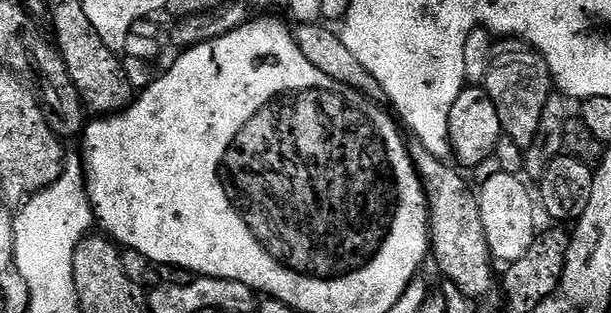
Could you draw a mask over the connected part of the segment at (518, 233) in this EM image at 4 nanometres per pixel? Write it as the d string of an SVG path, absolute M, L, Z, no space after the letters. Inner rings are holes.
M496 170L494 174L484 181L483 188L478 188L477 198L481 209L481 225L491 250L492 260L499 262L500 259L500 264L506 265L525 257L525 249L533 245L537 234L537 226L535 227L537 203L533 195L531 200L526 187L528 184L519 175L507 175L500 170Z

